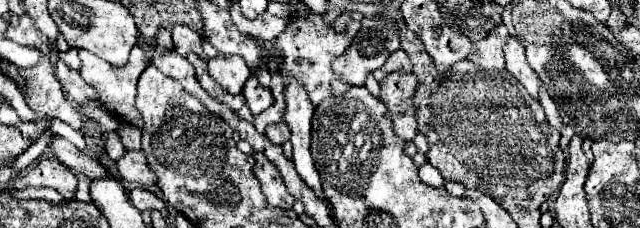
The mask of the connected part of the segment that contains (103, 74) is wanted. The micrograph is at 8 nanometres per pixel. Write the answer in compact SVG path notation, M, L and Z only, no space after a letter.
M137 45L131 49L131 55L129 55L129 61L123 65L123 67L115 67L99 57L95 57L93 53L89 51L79 51L79 57L81 57L81 77L97 89L99 93L99 101L105 105L107 111L111 111L113 117L117 117L119 121L125 121L133 127L139 127L143 129L143 117L139 115L137 107L135 107L135 95L137 95L137 81L139 81L139 75L145 71L145 67L151 65L151 57L139 49Z

